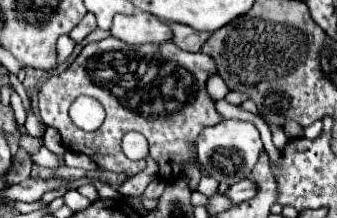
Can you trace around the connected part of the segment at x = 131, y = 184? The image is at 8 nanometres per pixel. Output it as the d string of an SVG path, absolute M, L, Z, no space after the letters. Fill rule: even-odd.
M148 160L148 168L146 168L144 172L140 172L140 174L128 178L128 180L120 186L120 194L124 194L124 196L140 196L140 194L144 194L146 186L148 186L152 180L158 178L158 172L156 172L156 170L158 170L158 164L156 164L154 160Z

